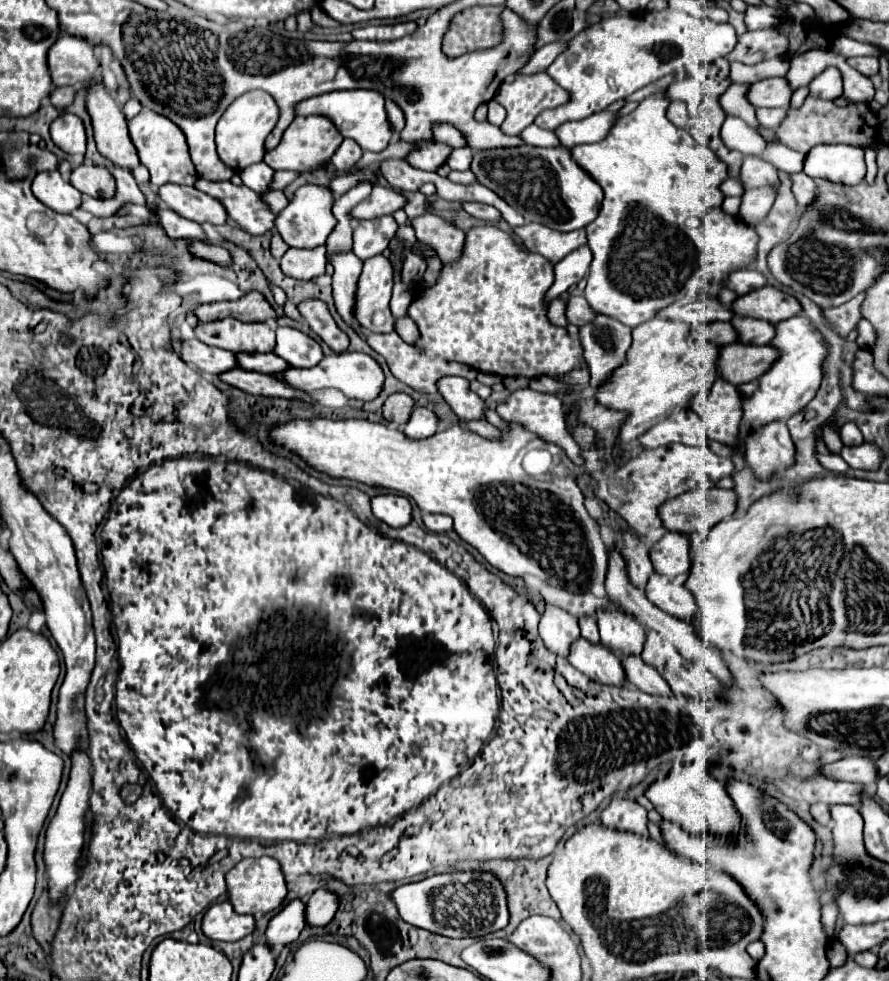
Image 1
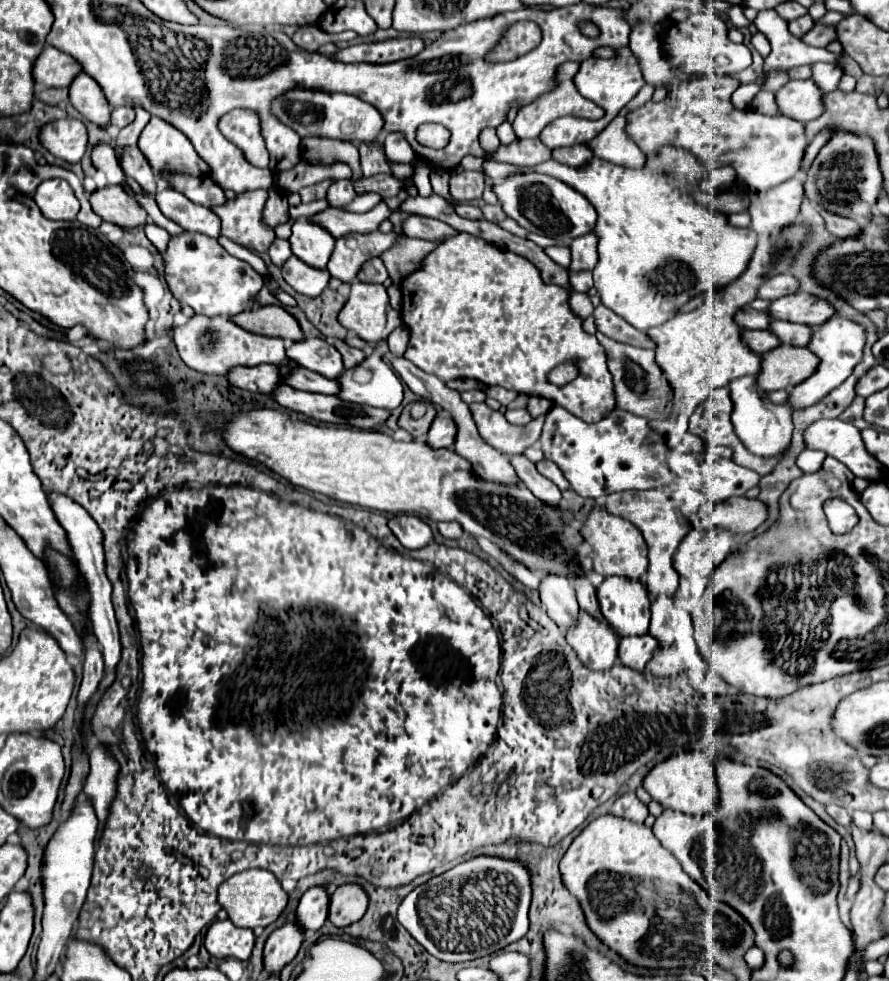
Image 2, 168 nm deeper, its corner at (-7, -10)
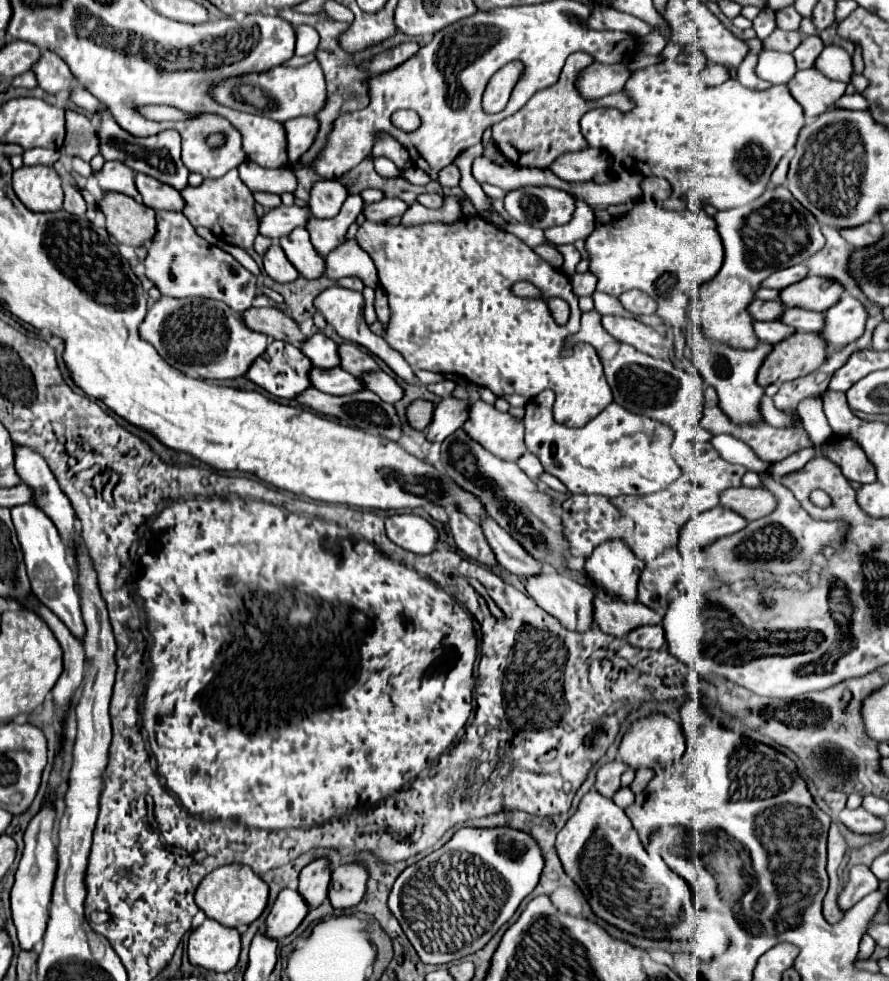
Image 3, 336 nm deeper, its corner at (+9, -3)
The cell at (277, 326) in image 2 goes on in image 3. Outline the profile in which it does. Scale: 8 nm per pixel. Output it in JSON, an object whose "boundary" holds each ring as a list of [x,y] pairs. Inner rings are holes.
{"boundary":[[[252,307],[244,313],[244,321],[254,331],[264,333],[272,339],[280,339],[280,341],[286,341],[292,345],[302,345],[306,341],[302,331],[298,329],[296,321],[288,315],[284,315],[276,307],[262,307],[262,309]]]}

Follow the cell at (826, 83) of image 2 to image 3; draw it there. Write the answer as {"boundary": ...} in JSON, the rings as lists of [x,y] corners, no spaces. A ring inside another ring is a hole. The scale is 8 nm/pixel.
{"boundary":[[[828,45],[816,59],[816,67],[830,79],[850,83],[854,75],[852,57],[838,45]]]}

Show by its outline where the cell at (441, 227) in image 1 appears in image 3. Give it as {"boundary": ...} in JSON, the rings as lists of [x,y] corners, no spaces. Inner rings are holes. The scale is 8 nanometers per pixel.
{"boundary":[[[384,197],[382,201],[378,203],[372,203],[372,205],[364,205],[362,207],[362,213],[368,221],[390,221],[394,217],[400,217],[404,215],[404,211],[408,209],[408,205],[400,199],[388,199]]]}

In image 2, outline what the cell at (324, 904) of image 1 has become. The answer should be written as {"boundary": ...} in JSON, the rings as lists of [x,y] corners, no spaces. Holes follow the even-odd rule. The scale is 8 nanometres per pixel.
{"boundary":[[[356,884],[338,886],[336,892],[330,896],[328,920],[338,928],[350,926],[364,916],[366,906],[368,906],[368,896],[360,886]]]}

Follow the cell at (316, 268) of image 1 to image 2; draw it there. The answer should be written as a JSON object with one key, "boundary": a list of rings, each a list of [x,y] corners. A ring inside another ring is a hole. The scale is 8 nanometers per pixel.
{"boundary":[[[290,256],[290,260],[282,266],[282,278],[298,292],[304,296],[320,296],[322,290],[328,286],[330,272],[320,270],[314,266],[308,266],[300,262],[296,256]]]}

